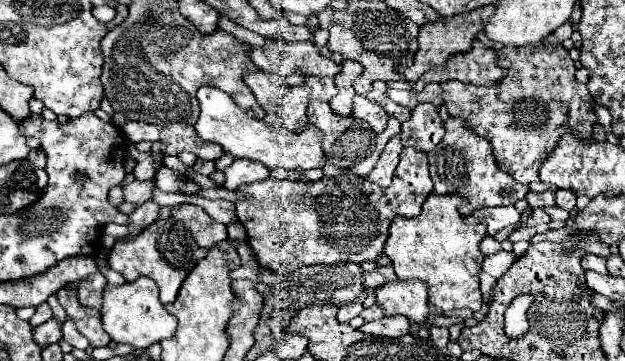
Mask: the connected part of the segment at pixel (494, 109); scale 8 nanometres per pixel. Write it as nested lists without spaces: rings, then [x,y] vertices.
[[[537,43],[533,47],[503,47],[499,51],[499,65],[505,67],[509,73],[497,85],[473,85],[473,83],[461,83],[461,81],[441,83],[443,103],[447,105],[449,115],[465,119],[467,125],[477,135],[491,141],[497,165],[505,173],[513,175],[521,183],[535,183],[535,181],[539,181],[537,171],[541,167],[543,157],[549,155],[549,151],[553,151],[553,147],[557,147],[561,135],[570,132],[583,141],[594,139],[593,123],[597,121],[597,117],[591,107],[593,99],[591,99],[587,87],[577,83],[575,63],[563,45]]]

